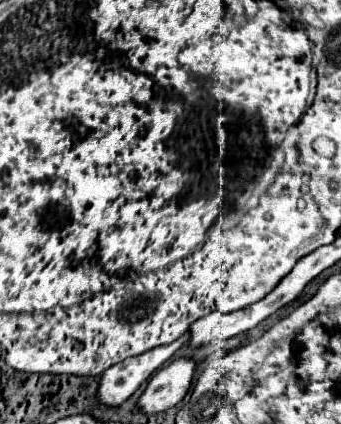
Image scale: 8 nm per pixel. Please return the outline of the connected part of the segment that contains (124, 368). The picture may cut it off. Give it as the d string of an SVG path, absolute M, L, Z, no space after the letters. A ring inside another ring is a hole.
M189 333L179 337L175 343L167 347L155 347L143 355L125 359L115 367L107 369L97 387L97 401L105 407L119 407L125 399L129 399L143 381L147 381L177 349L181 349L189 339Z

